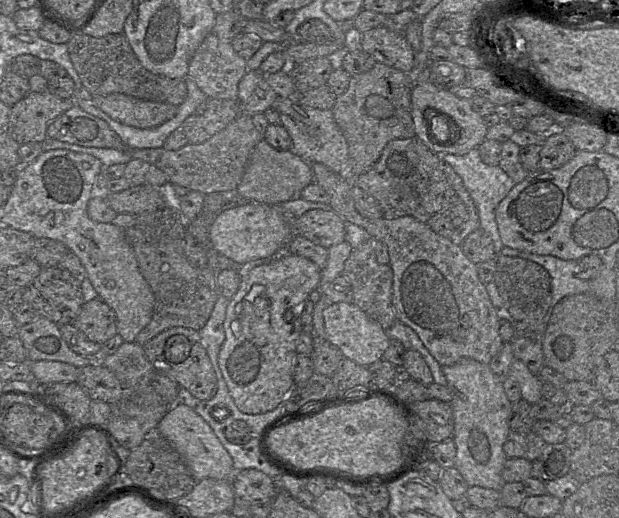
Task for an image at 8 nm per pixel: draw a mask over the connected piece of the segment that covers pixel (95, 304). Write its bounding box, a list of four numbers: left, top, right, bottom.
[73,297,117,345]

